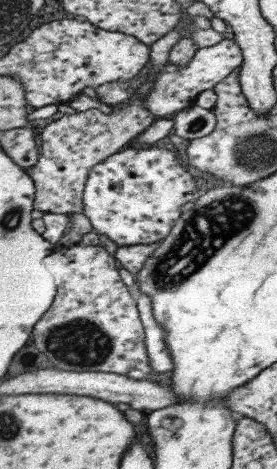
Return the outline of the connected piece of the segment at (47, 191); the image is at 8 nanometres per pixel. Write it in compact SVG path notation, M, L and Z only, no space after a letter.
M189 28L170 30L162 38L149 46L150 70L139 84L134 95L126 101L126 105L112 107L108 115L98 109L90 108L74 114L63 114L43 128L40 134L40 155L26 174L34 181L35 196L32 202L34 210L52 214L78 214L83 212L81 196L90 169L111 154L116 154L127 147L139 133L142 133L154 117L142 107L146 94L152 90L156 76L169 62L169 48L180 38L190 37L197 48L214 46L223 38L211 28Z

